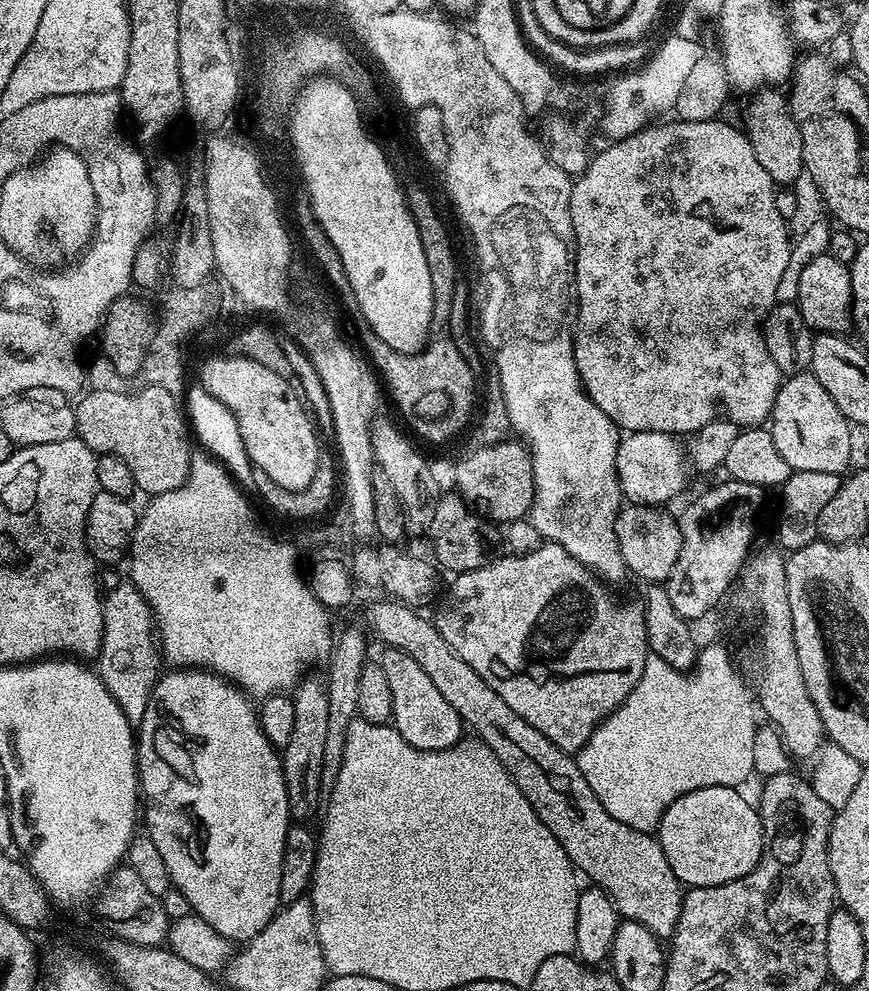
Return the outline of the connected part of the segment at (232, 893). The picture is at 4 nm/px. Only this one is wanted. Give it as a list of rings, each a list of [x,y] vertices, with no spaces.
[[[182,668],[168,670],[159,677],[153,686],[149,705],[141,724],[138,727],[138,749],[136,760],[143,805],[142,820],[148,823],[146,835],[158,846],[162,858],[166,861],[166,870],[170,870],[172,887],[186,894],[186,902],[190,902],[193,913],[202,917],[218,934],[222,934],[233,942],[250,942],[258,933],[272,921],[281,907],[280,887],[282,886],[282,854],[286,846],[286,834],[290,827],[288,814],[288,795],[284,781],[284,766],[282,756],[273,748],[268,735],[260,727],[260,718],[253,701],[232,681],[216,675],[214,672],[198,668]]]

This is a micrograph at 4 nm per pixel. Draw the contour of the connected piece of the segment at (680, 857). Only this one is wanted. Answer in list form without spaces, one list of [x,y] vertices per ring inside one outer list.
[[[706,786],[678,798],[664,812],[658,839],[677,880],[688,888],[709,888],[750,874],[764,853],[764,821],[743,791]]]

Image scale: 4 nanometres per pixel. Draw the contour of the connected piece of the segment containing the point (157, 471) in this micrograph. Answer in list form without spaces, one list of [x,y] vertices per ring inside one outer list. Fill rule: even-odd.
[[[148,382],[143,386],[145,388],[140,388],[137,392],[121,390],[116,386],[97,386],[98,388],[86,393],[80,401],[75,401],[76,436],[86,442],[86,446],[90,446],[94,454],[111,454],[121,459],[130,468],[137,489],[154,497],[170,490],[178,490],[178,486],[188,481],[194,449],[188,441],[190,428],[186,423],[186,412],[181,401],[159,382]]]

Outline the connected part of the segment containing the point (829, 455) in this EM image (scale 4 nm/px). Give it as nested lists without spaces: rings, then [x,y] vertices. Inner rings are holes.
[[[811,371],[789,375],[781,383],[772,407],[770,431],[778,454],[797,472],[822,470],[840,474],[852,460],[853,429],[842,410],[834,406],[834,398],[826,394],[826,386]]]

